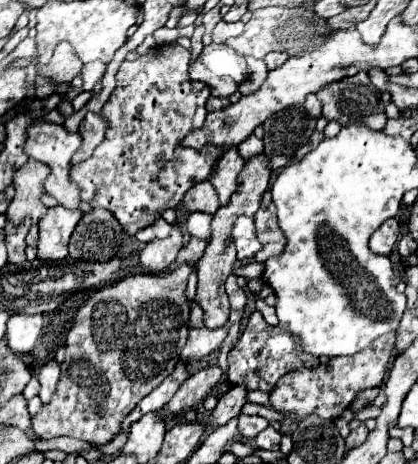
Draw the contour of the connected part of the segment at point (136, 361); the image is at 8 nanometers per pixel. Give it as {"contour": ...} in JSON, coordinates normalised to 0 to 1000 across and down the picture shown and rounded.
{"contour":[[[431,571],[402,593],[311,593],[230,627],[201,649],[158,726],[158,774],[148,782],[129,856],[81,894],[81,933],[91,946],[153,938],[206,950],[225,963],[244,963],[287,933],[292,899],[301,899],[301,890],[311,890],[321,873],[349,856],[349,847],[368,843],[431,778],[431,756],[455,713],[455,649],[445,640],[445,606],[459,580],[459,571]]]}

